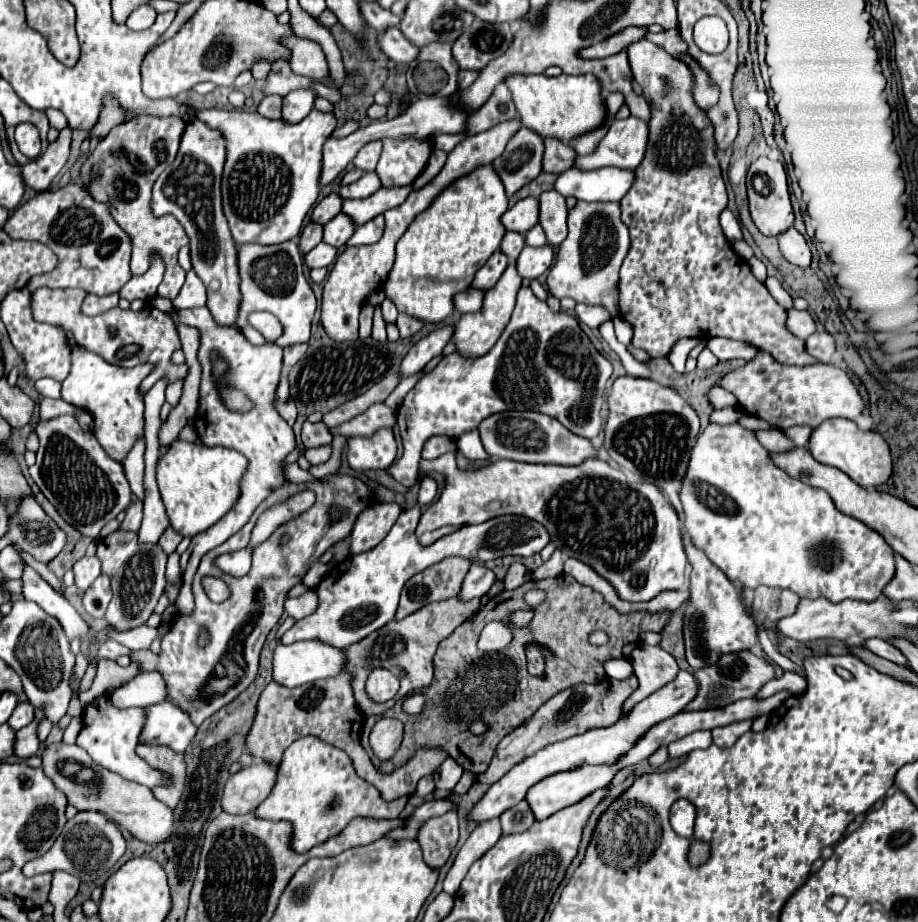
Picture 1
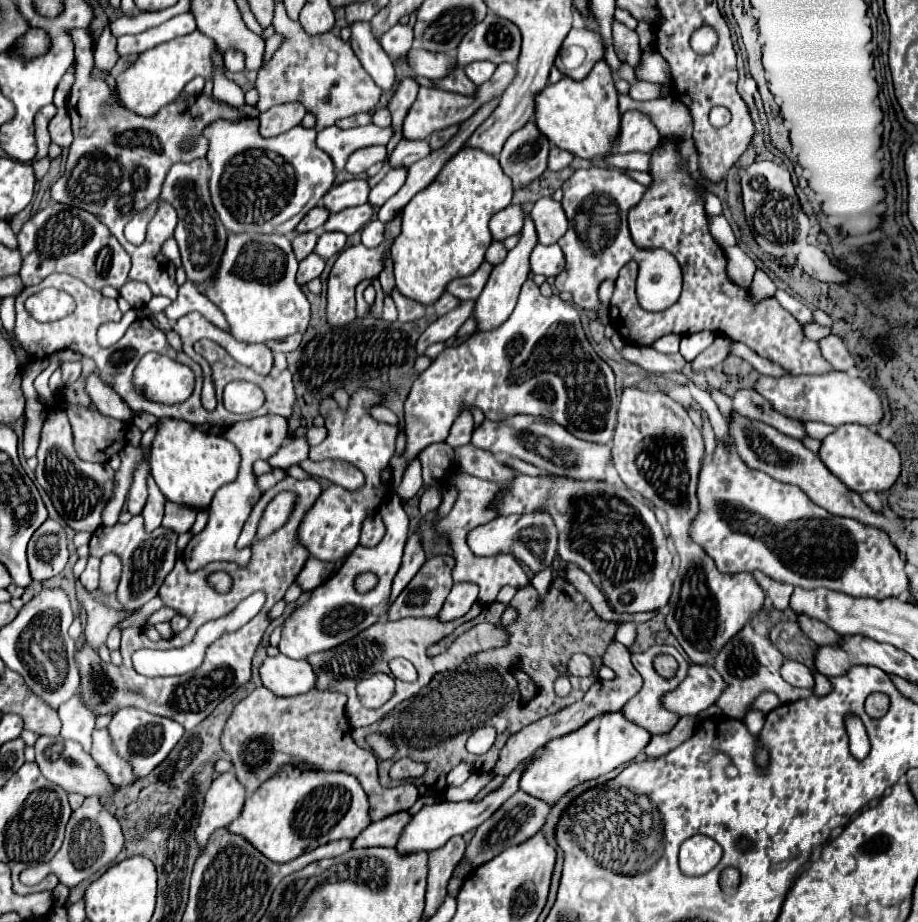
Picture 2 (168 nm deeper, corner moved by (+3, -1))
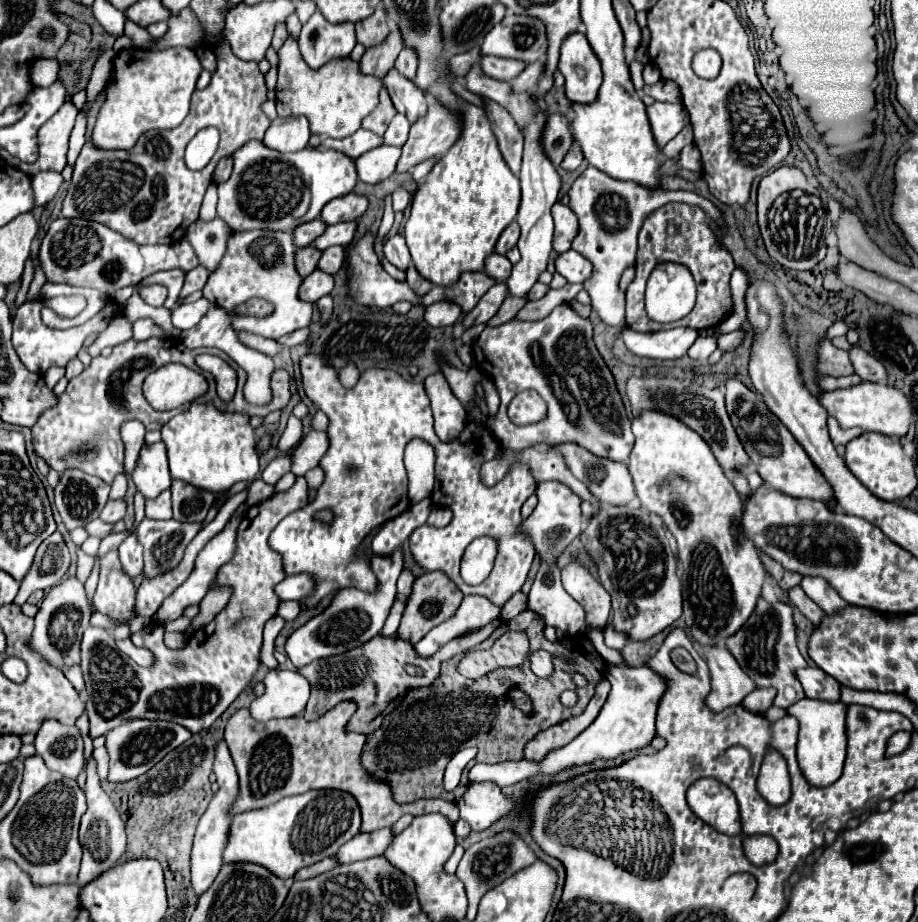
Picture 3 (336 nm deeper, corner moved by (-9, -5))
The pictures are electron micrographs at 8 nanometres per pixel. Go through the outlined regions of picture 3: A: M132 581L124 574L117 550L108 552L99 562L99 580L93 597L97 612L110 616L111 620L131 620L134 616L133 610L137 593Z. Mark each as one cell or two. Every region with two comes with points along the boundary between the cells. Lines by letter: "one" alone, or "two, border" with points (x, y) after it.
A: one

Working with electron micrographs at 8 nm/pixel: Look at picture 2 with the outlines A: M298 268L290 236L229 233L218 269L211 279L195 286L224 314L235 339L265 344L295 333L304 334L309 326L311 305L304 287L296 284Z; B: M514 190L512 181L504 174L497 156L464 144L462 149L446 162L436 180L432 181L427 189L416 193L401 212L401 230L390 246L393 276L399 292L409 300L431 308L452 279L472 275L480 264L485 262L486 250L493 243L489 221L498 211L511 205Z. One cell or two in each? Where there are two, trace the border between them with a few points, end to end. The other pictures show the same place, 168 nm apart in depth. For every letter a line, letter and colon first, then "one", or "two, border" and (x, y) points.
A: one
B: one

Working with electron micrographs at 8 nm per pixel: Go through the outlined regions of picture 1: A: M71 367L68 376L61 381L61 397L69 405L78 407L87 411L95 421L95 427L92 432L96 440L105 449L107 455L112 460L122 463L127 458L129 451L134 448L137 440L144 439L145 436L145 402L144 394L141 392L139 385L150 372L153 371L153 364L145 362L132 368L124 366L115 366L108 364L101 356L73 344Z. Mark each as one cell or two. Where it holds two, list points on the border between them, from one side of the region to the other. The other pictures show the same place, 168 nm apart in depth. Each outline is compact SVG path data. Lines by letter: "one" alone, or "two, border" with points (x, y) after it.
A: one

